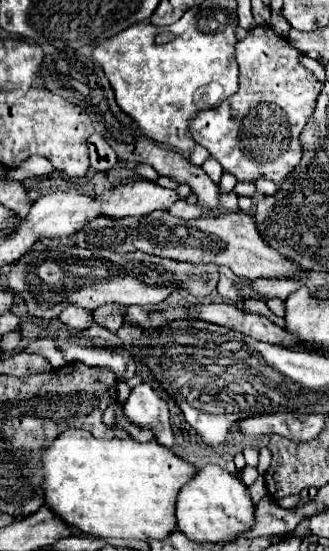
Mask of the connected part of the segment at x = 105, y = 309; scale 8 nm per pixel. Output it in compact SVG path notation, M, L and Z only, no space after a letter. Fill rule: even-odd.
M103 305L95 311L95 321L101 327L109 327L109 331L117 331L125 323L125 307L123 305Z

